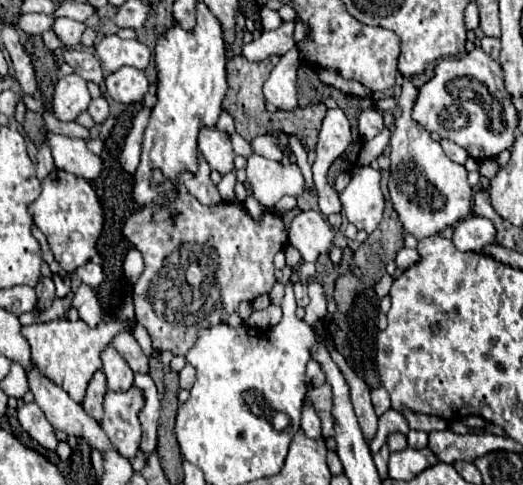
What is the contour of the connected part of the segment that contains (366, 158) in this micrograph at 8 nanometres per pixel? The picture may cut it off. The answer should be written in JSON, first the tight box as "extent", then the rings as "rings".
{"extent":[359,129,389,165],"rings":[[[385,129],[377,137],[373,137],[371,141],[365,143],[365,147],[363,147],[361,155],[359,155],[359,163],[361,165],[369,165],[373,159],[377,159],[383,153],[383,149],[385,149],[387,143],[389,143],[389,131]]]}

